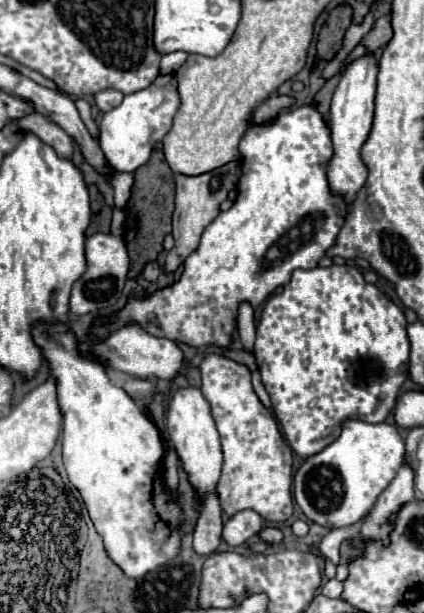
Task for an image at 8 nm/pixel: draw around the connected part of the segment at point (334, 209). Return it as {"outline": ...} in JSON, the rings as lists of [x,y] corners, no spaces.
{"outline":[[[313,105],[279,113],[269,123],[253,123],[241,137],[239,153],[241,177],[237,185],[237,199],[229,211],[219,213],[217,219],[203,231],[201,245],[185,259],[181,279],[147,299],[129,299],[113,321],[107,325],[99,323],[91,329],[97,337],[105,337],[111,329],[117,329],[117,325],[123,323],[139,323],[155,337],[167,337],[191,347],[229,347],[241,301],[249,301],[253,307],[259,307],[277,287],[289,281],[295,269],[313,269],[335,243],[347,215],[347,203],[329,187],[327,165],[333,157],[331,131],[323,115]]]}

